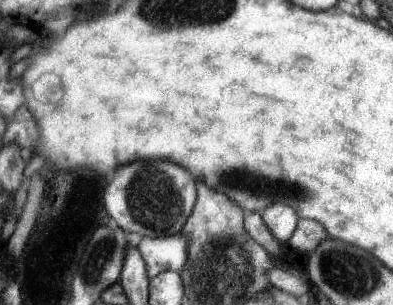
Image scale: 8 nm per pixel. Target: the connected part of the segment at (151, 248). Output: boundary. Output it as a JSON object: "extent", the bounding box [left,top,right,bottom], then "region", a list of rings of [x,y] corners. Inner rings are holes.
{"extent":[136,233,189,280],"region":[[[182,233],[158,238],[140,238],[136,244],[147,264],[149,280],[162,271],[179,271],[185,267],[189,242]]]}

